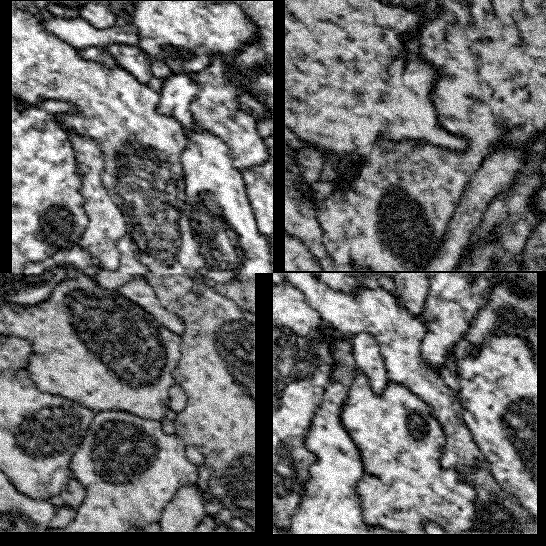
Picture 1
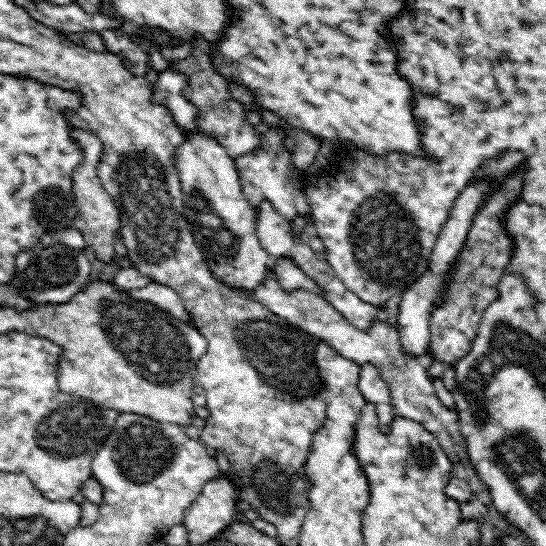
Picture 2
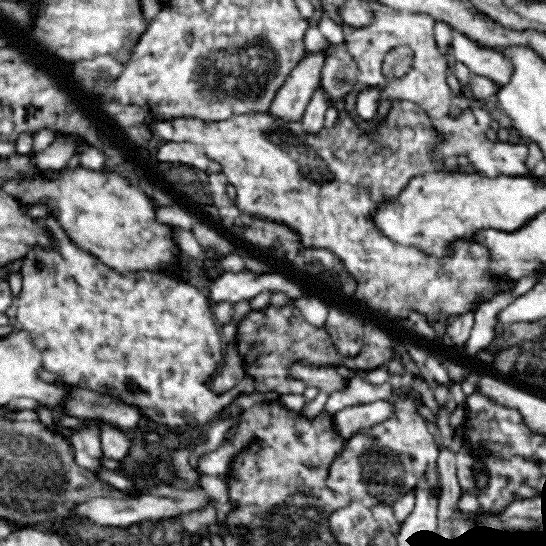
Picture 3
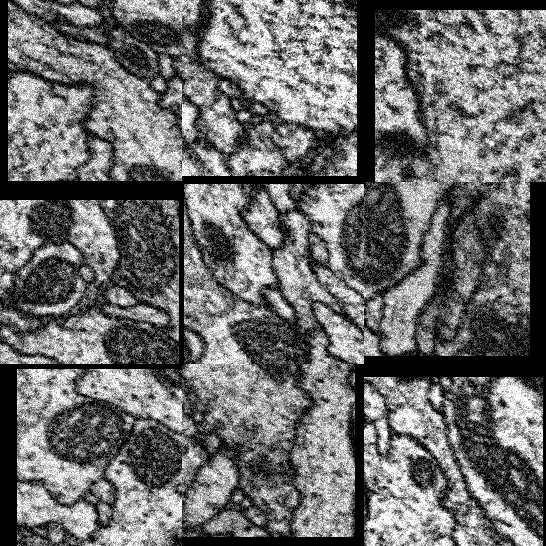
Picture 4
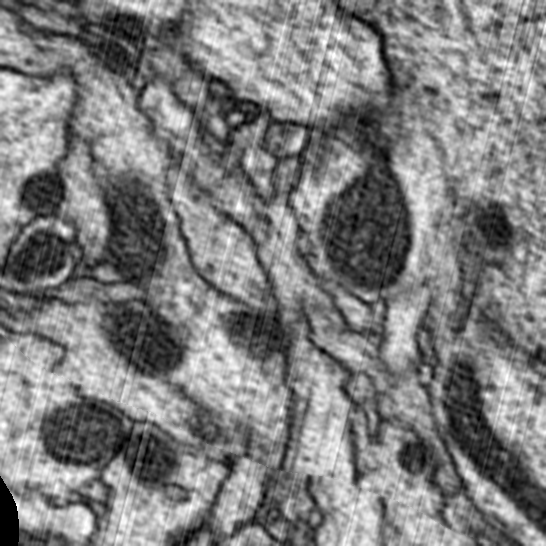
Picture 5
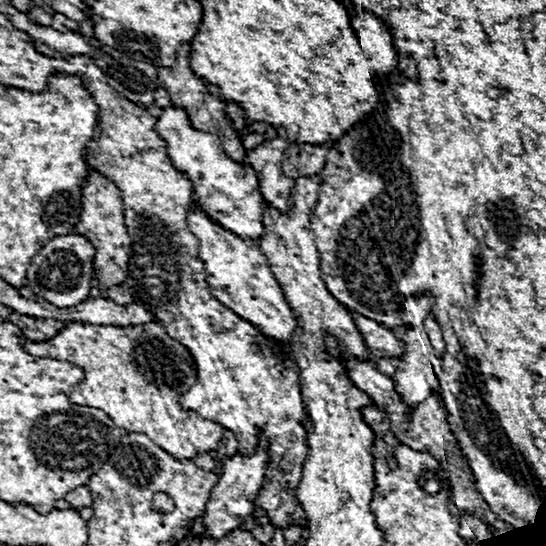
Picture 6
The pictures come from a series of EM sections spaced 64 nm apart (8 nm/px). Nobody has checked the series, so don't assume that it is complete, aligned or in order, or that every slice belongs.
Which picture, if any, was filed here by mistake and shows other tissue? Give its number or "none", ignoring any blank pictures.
3

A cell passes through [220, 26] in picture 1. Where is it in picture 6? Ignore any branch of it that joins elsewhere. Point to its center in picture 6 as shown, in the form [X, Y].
[136, 15]

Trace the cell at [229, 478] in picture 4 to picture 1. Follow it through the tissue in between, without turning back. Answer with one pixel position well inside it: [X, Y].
[179, 520]

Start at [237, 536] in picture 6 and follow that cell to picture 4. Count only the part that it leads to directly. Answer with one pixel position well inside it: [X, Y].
[232, 522]

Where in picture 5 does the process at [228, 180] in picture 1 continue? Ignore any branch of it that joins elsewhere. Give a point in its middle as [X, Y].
[223, 251]

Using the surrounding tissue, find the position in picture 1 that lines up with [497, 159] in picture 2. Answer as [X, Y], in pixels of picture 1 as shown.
[513, 143]

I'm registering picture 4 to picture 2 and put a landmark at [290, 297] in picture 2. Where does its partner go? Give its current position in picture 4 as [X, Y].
[291, 298]

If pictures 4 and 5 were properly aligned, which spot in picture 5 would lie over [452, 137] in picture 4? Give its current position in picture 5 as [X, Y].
[428, 121]

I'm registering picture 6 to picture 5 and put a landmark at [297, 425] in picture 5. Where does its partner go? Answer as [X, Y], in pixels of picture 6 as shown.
[315, 447]

